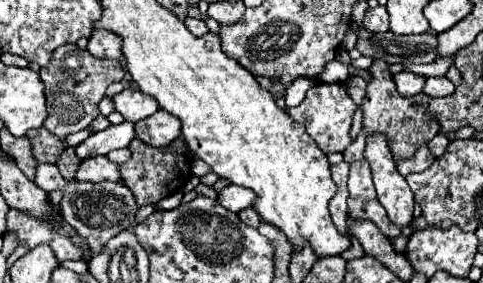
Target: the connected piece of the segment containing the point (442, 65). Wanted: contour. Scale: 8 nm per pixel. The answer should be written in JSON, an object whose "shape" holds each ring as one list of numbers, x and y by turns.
{"shape":[[453,56,445,58,445,60,437,60,431,64,403,64,407,72,415,72,421,76,445,76,445,72,449,70,449,66,453,64]]}

